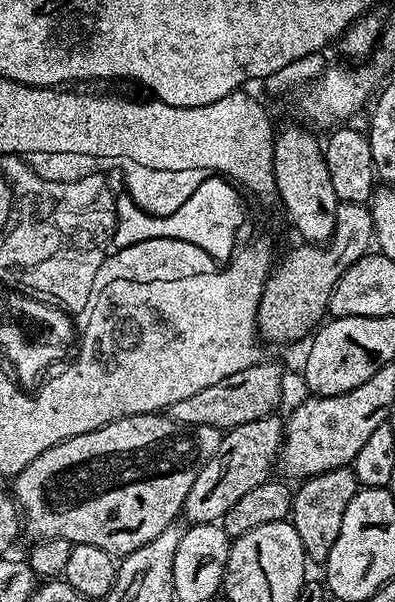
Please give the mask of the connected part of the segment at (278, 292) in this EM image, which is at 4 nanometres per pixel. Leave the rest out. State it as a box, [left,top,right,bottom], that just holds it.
[255,202,374,345]

